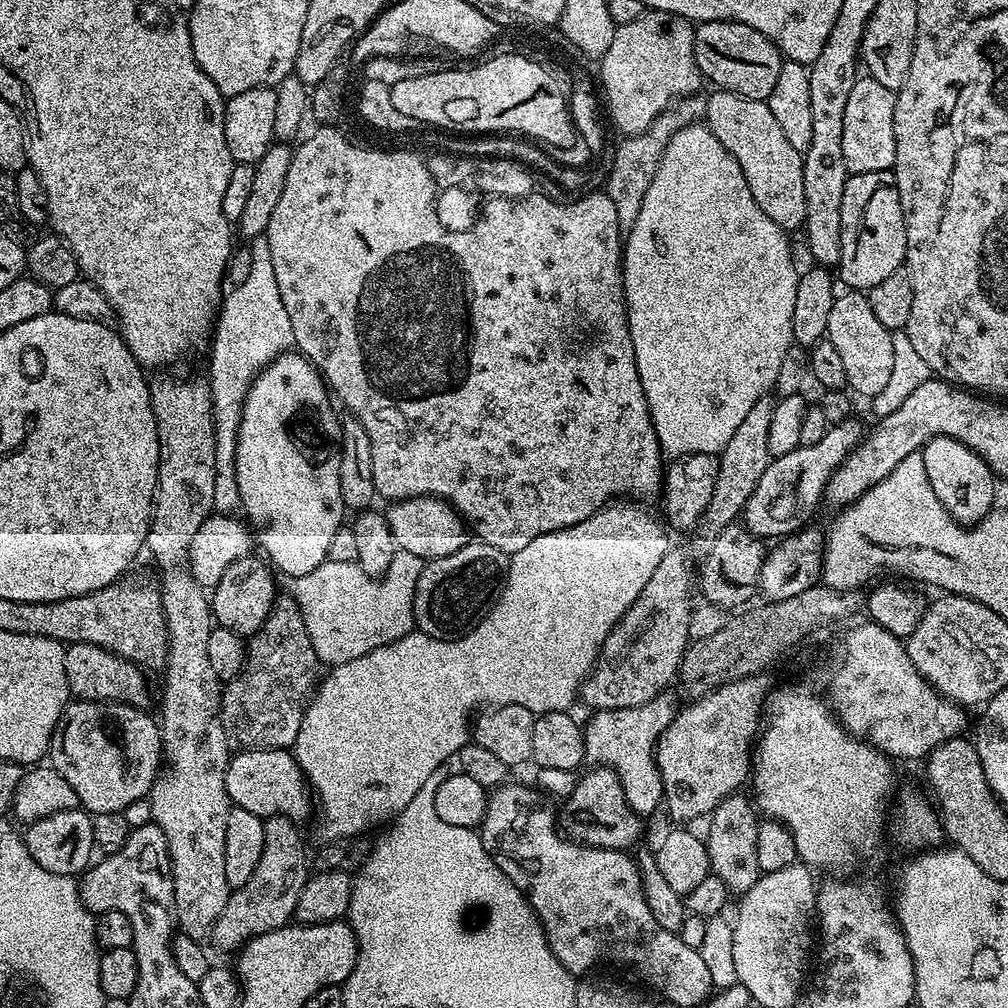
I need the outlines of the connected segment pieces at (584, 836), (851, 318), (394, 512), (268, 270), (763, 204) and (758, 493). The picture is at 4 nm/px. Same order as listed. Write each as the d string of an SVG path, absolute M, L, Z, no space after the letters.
M593 767L592 772L581 775L576 782L574 794L563 801L564 813L559 813L558 827L569 840L584 844L588 848L631 849L631 844L640 838L642 818L628 805L622 782L614 770Z
M851 290L841 291L834 306L830 306L830 319L826 322L826 330L826 339L834 342L846 370L848 388L856 396L858 394L865 398L881 394L889 384L889 377L893 372L894 345L891 342L892 332L886 326L882 326L874 310L870 310L867 295Z
M417 495L406 497L404 500L395 501L387 509L388 525L396 539L396 547L402 551L409 551L421 557L424 562L446 558L446 554L454 554L454 550L462 550L462 546L469 543L470 532L466 527L463 517L447 500L432 495Z
M256 238L250 244L250 274L246 282L235 285L232 293L223 297L211 337L212 353L208 356L206 383L212 395L214 418L214 502L213 509L220 514L241 511L236 473L236 443L242 406L252 385L252 379L272 360L293 347L290 317L278 294L274 279L274 262L270 262L267 239Z
M723 90L713 93L708 100L708 109L705 110L703 119L714 138L718 138L718 142L722 142L734 162L742 166L742 174L746 174L746 186L750 186L754 202L758 202L766 218L770 218L780 228L803 229L806 218L803 155L794 150L794 146L790 146L786 133L778 127L774 114L770 114L767 102Z
M856 418L829 427L828 432L815 446L801 446L768 461L766 474L754 486L754 494L746 502L742 523L755 536L783 538L800 531L825 499L830 478L840 469L840 464L860 444L864 436Z

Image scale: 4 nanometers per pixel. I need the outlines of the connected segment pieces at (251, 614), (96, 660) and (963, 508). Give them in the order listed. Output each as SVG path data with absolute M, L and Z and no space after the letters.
M245 554L241 560L236 560L230 566L226 566L226 574L220 576L210 596L213 621L219 627L230 630L242 638L251 637L252 633L262 626L262 622L266 622L278 595L275 580L277 577L273 569L259 555L257 556Z
M70 644L65 647L66 682L69 693L77 700L99 700L114 704L132 704L147 709L148 680L145 669L133 660L122 658L102 646Z
M949 436L934 438L924 445L922 451L926 462L926 478L930 478L930 486L934 494L938 494L938 502L946 506L957 522L971 526L993 511L998 477L977 452Z

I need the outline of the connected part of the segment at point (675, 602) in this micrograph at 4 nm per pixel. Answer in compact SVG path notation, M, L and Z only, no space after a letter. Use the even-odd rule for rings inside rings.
M675 545L663 555L630 610L604 639L601 654L578 693L588 709L600 711L641 705L665 691L677 677L692 636L690 586L694 584L694 564L692 568L691 551L685 548Z

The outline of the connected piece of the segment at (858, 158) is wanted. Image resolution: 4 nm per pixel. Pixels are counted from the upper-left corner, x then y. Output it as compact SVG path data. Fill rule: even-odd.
M861 75L850 90L846 115L842 122L842 158L846 158L849 173L887 172L896 166L894 142L894 106L896 93L886 90L882 82Z

